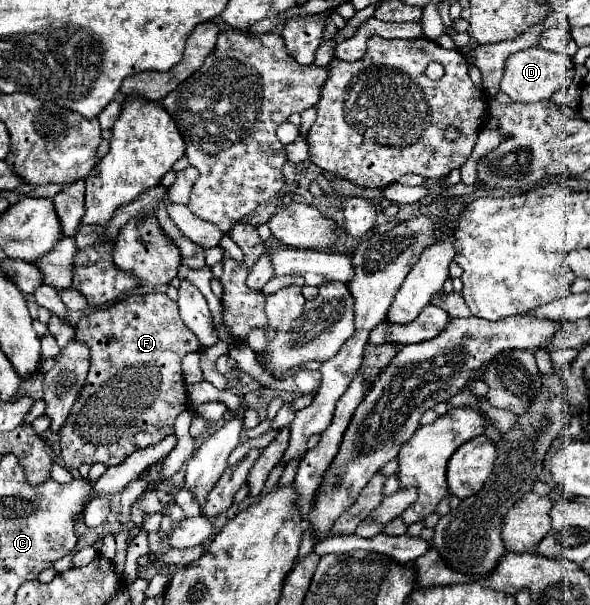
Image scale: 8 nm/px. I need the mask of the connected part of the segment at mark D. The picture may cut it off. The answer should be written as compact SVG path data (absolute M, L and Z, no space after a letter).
M532 47L520 53L514 53L506 59L506 71L500 81L500 89L518 103L536 103L542 99L550 99L558 89L564 89L572 84L574 63L564 53L546 51L540 47Z

